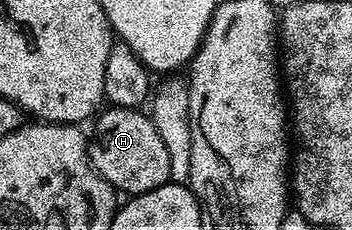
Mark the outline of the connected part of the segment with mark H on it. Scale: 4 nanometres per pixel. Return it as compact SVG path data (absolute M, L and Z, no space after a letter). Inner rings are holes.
M106 107L96 117L97 125L88 141L89 162L93 169L126 197L170 183L171 158L167 158L167 146L163 146L163 138L159 138L159 130L155 130L152 119L143 113L135 108Z

